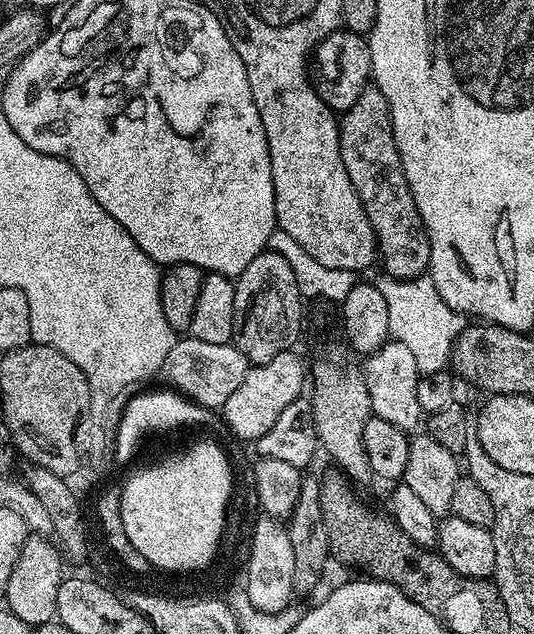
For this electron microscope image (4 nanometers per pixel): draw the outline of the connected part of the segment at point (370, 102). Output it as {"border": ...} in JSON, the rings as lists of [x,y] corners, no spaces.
{"border":[[[375,86],[364,88],[358,102],[354,102],[339,121],[342,162],[366,210],[366,218],[370,218],[370,226],[376,235],[379,263],[384,263],[383,271],[395,280],[416,280],[428,272],[430,242],[402,170],[392,133],[390,106],[382,90]]]}

